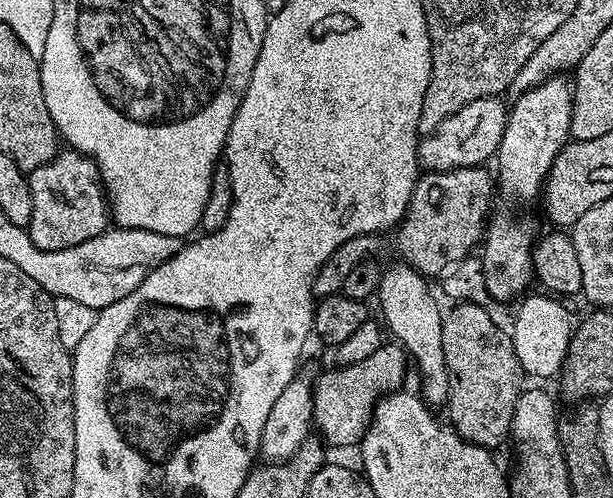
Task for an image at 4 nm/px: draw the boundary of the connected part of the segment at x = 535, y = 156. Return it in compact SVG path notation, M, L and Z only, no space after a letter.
M559 74L550 77L540 86L521 93L515 100L518 101L514 105L509 105L506 129L496 153L496 180L500 185L501 195L503 192L506 196L537 201L550 176L556 154L560 154L562 147L571 139L574 90L571 81Z

